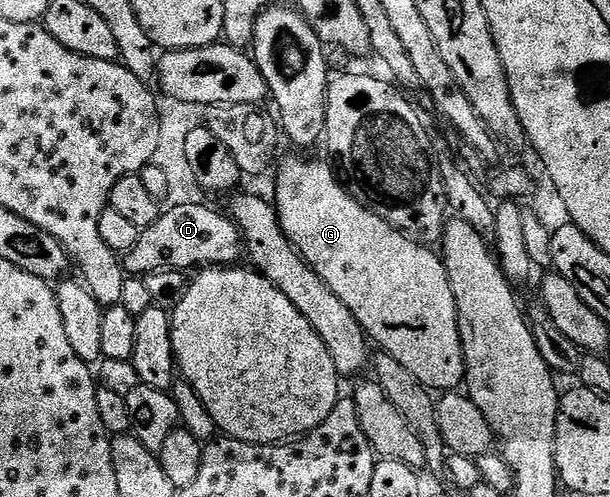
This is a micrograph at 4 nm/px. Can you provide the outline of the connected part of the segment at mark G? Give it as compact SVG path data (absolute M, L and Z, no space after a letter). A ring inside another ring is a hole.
M310 156L298 157L302 158L286 158L283 162L281 159L276 166L278 175L274 178L272 205L278 211L278 222L282 225L284 236L288 236L290 243L297 248L298 255L314 269L316 276L320 276L320 280L324 280L324 284L328 284L328 288L332 288L332 292L336 292L336 296L340 296L340 300L349 308L352 316L356 316L356 320L362 325L362 330L367 339L375 347L378 345L378 348L381 348L385 353L391 354L396 360L400 360L400 364L404 364L404 368L408 368L408 372L412 372L412 376L416 376L416 380L420 380L420 384L424 384L427 390L431 392L457 391L463 385L466 376L466 361L462 355L462 337L458 331L456 300L452 296L452 284L448 284L448 276L441 257L435 251L433 254L430 251L433 249L429 245L420 243L415 238L408 237L404 232L392 228L392 224L380 220L380 216L376 216L368 208L360 205L336 177L329 161L326 161L327 163L317 162L314 158L306 158Z

